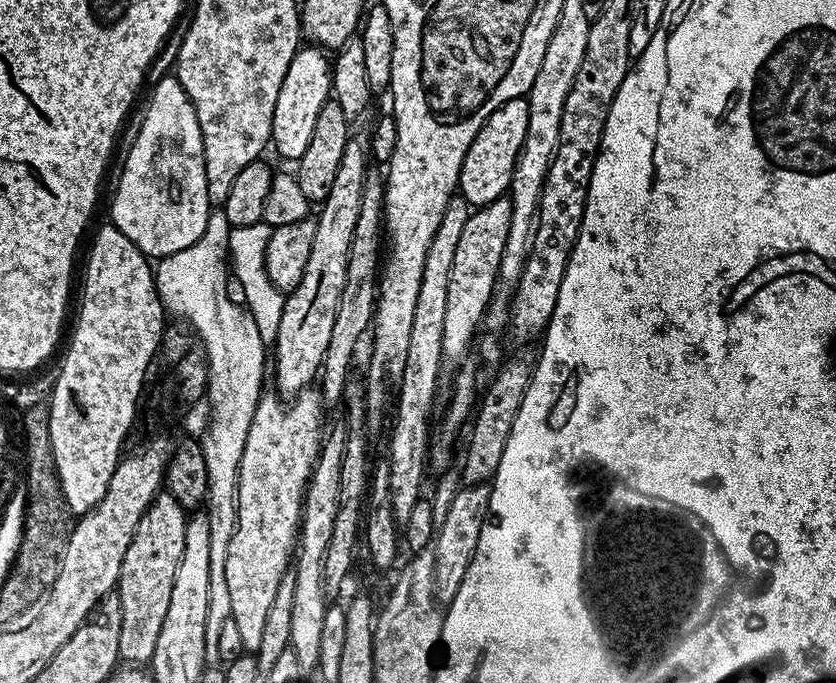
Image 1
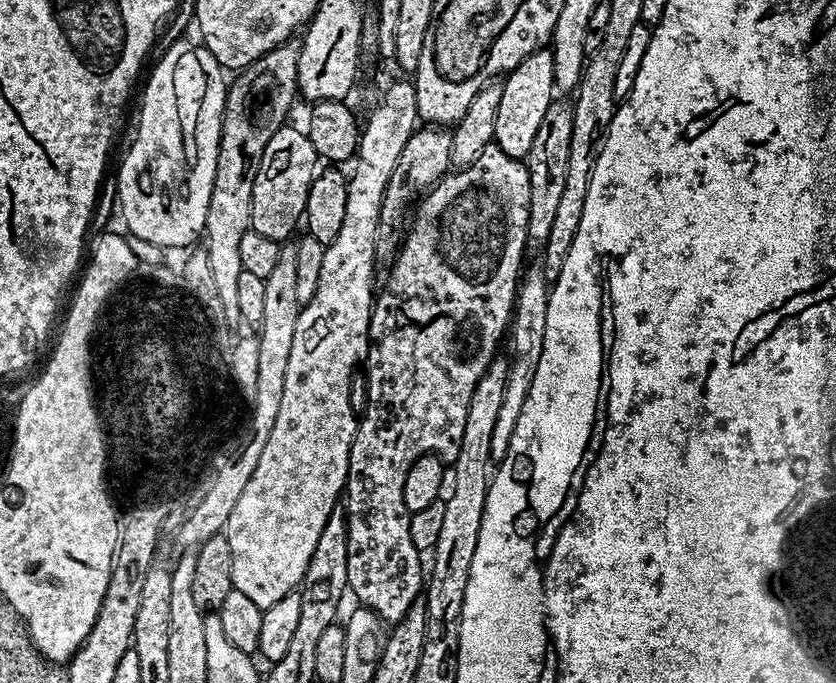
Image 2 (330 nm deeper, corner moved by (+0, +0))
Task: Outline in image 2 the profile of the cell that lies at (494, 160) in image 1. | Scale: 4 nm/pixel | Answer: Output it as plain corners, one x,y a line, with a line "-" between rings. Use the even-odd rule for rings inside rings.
540,48
534,54
530,54
503,77
502,83
504,89
502,103
498,105
498,122
494,126
494,142
506,155
524,158
527,157
530,145
534,142
534,134
554,99
556,83
551,51
548,48

